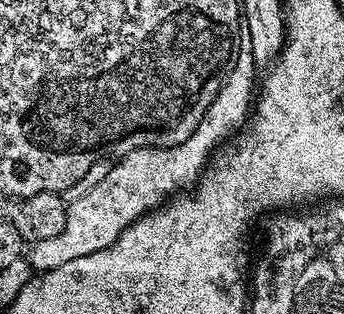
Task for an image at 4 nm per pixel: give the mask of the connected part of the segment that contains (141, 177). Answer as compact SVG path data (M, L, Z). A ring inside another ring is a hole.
M246 46L241 47L236 55L240 58L240 64L232 61L236 72L230 68L228 70L232 80L224 80L214 102L206 106L202 122L194 126L194 134L190 134L186 142L178 142L178 146L169 148L139 148L119 157L98 186L91 187L82 198L68 205L62 234L54 234L54 238L46 238L27 249L26 259L37 273L49 272L74 258L86 258L90 254L98 254L98 250L106 250L106 246L113 244L126 226L159 208L165 200L195 185L217 149L233 135L234 129L245 121L250 112L256 80L254 74L258 71L258 65L252 51Z

